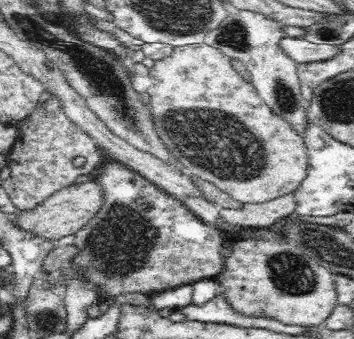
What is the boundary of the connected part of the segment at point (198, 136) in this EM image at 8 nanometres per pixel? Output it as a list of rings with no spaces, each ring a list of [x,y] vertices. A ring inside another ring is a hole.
[[[204,42],[175,47],[170,55],[155,61],[148,75],[152,83],[146,93],[159,139],[183,164],[188,176],[196,181],[213,183],[231,198],[245,204],[265,204],[281,196],[294,195],[307,177],[308,155],[304,138],[267,106],[252,81],[245,80],[235,71],[226,54]]]

